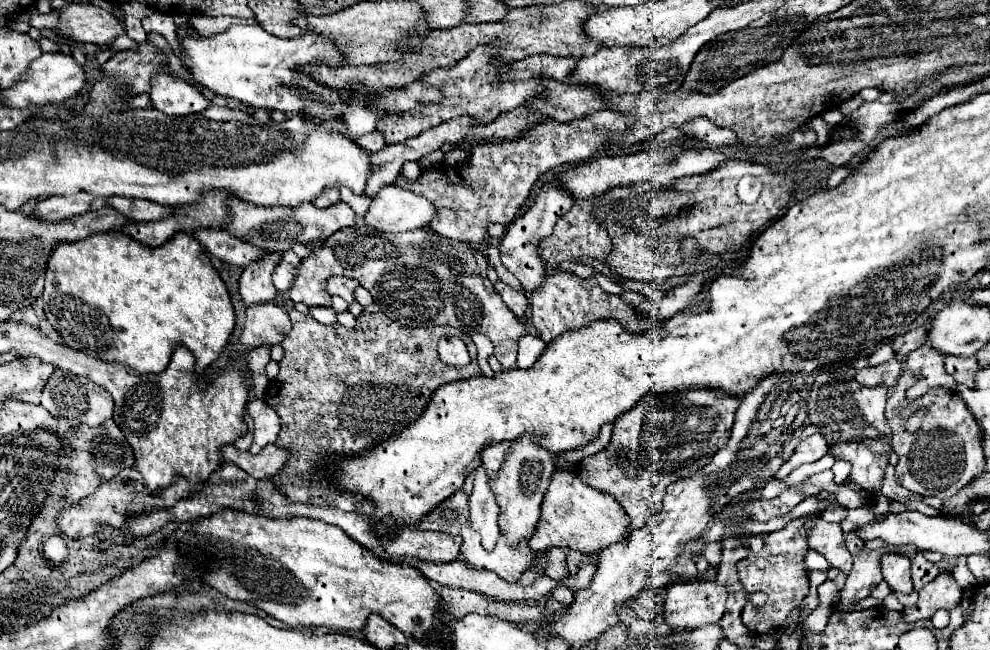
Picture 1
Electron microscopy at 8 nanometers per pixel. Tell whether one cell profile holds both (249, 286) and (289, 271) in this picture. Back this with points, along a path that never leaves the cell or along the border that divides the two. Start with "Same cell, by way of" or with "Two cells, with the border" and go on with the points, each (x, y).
Two cells, with the border (277, 291), (272, 280), (272, 274), (276, 269), (277, 263), (281, 263), (281, 261), (283, 261)

